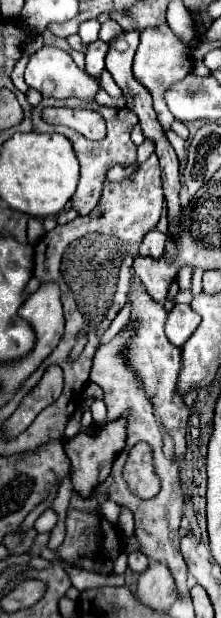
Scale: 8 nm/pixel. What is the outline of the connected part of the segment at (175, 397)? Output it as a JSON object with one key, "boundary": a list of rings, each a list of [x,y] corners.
{"boundary":[[[131,290],[129,300],[133,302],[131,320],[137,320],[139,326],[137,326],[137,336],[133,338],[133,344],[127,350],[129,352],[127,362],[133,370],[137,370],[137,376],[141,378],[147,396],[151,398],[153,406],[159,412],[161,424],[169,430],[169,434],[175,442],[175,456],[183,456],[185,454],[187,420],[189,420],[191,410],[183,402],[183,396],[177,394],[177,376],[181,372],[181,350],[177,346],[173,346],[165,336],[163,328],[165,328],[167,312],[163,310],[163,306],[157,306],[147,292],[139,292],[139,290]]]}

